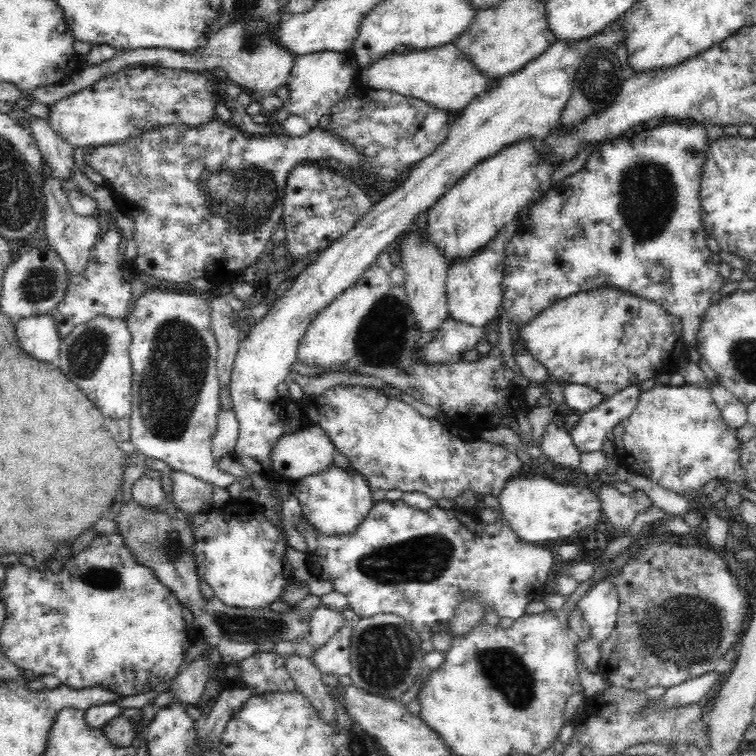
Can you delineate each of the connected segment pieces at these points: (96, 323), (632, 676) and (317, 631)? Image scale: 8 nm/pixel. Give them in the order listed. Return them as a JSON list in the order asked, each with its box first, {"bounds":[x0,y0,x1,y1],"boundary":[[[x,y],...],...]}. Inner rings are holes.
[{"bounds":[56,313,132,442],"boundary":[[[104,313],[95,314],[88,322],[76,325],[68,336],[62,338],[60,353],[56,361],[60,369],[68,379],[76,383],[80,390],[100,409],[103,414],[105,427],[114,436],[116,442],[130,440],[131,417],[131,382],[132,363],[129,348],[132,344],[132,333],[128,329],[127,319],[124,317],[111,317]]]},{"bounds":[598,541,749,691],"boundary":[[[666,541],[660,542],[660,544],[652,544],[652,546],[644,546],[644,548],[637,550],[638,552],[634,557],[628,558],[627,563],[621,568],[618,575],[606,577],[606,580],[611,580],[617,587],[620,609],[614,631],[599,645],[601,660],[598,664],[598,672],[612,685],[626,687],[632,691],[643,691],[652,688],[652,686],[662,686],[667,689],[701,674],[706,674],[706,672],[714,671],[716,664],[724,658],[724,654],[741,641],[744,613],[749,610],[746,605],[746,598],[743,596],[744,593],[738,586],[738,580],[731,574],[722,553],[713,547],[676,546]]]},{"bounds":[307,606,346,650],"boundary":[[[320,606],[312,614],[307,641],[317,650],[338,632],[338,628],[342,628],[342,624],[346,624],[346,620],[340,611]]]}]

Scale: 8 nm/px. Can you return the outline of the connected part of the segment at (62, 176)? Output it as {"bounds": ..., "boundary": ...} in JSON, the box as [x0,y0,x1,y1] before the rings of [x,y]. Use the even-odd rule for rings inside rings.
{"bounds":[14,110,75,182],"boundary":[[[25,110],[14,111],[14,116],[32,129],[47,166],[46,174],[59,178],[61,182],[68,182],[74,176],[75,148],[56,136],[46,120],[27,114]]]}

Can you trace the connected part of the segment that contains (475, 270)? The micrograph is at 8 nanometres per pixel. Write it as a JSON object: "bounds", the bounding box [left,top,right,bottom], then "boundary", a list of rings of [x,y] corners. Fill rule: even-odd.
{"bounds":[447,221,518,327],"boundary":[[[518,221],[504,225],[496,238],[482,252],[466,260],[456,260],[447,272],[447,318],[466,326],[485,327],[496,318],[501,299],[503,248],[518,229]]]}

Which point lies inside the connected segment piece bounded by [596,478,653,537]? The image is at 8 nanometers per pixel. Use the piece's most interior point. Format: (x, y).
(621, 510)

